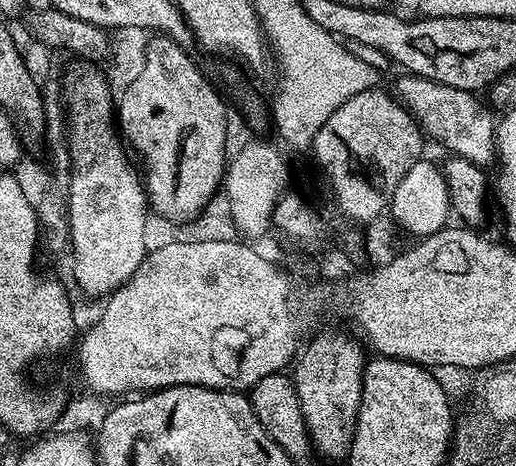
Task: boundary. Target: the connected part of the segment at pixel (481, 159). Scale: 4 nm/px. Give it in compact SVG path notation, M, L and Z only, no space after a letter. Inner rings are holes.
M403 73L400 76L400 79L395 83L395 87L393 86L394 94L401 100L409 114L414 117L416 123L419 124L419 130L423 132L428 140L436 139L447 150L447 153L465 157L476 163L478 167L486 168L487 163L494 164L496 162L495 129L497 119L496 116L491 116L492 108L486 102L483 104L479 100L482 98L476 92L453 89L453 85L441 85L437 81L429 81L420 75Z

